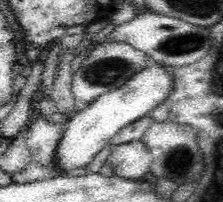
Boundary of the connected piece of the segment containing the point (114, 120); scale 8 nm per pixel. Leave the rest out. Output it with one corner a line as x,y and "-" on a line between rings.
155,64
134,73
122,87
99,95
88,105
80,106
79,111
66,121
63,137
55,151
59,173
64,174
71,169
84,169
106,145
111,143
118,131
130,125
130,122
144,117
159,103
164,102
172,89
172,70

